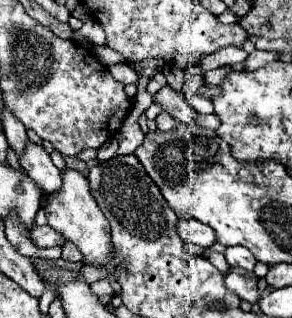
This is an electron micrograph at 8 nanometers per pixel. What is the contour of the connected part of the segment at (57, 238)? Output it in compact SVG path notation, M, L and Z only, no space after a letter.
M35 226L31 232L31 238L37 246L49 248L49 246L63 246L67 240L63 234L55 232L51 226Z

